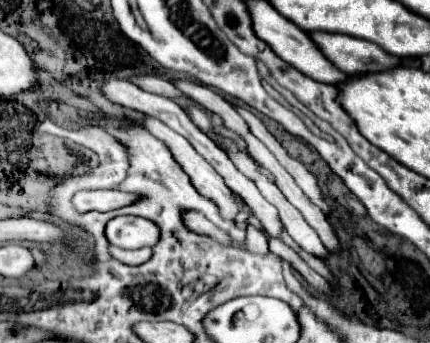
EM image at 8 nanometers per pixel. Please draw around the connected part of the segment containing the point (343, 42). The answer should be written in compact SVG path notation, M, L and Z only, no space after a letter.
M314 31L310 33L310 39L316 43L322 55L346 75L358 75L366 71L384 71L400 63L398 57L388 55L378 45L364 39L350 37L350 35Z

